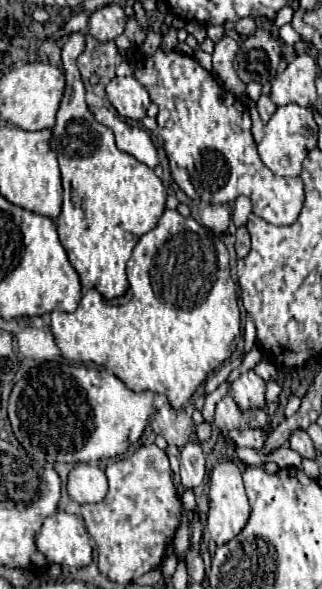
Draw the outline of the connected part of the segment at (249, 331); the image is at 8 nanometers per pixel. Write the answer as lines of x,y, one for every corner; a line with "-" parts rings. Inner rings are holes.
247,314
244,327
243,358
256,346
256,328
252,318

